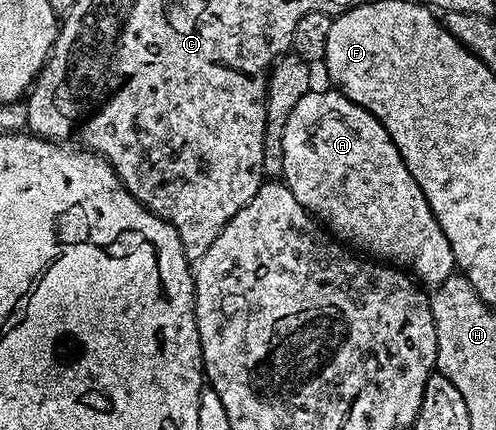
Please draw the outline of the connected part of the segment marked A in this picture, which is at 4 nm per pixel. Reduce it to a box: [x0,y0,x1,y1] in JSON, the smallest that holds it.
[282,88,457,288]

